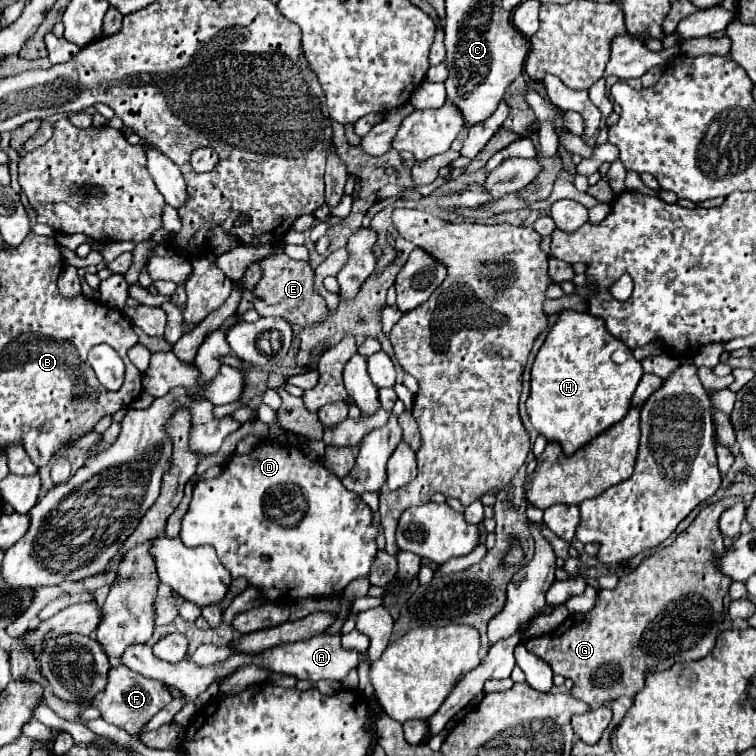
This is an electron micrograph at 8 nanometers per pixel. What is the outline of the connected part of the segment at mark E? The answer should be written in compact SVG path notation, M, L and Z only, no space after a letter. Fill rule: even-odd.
M280 253L266 257L262 263L264 275L254 289L254 309L260 317L282 317L290 325L318 325L328 317L328 307L322 295L314 293L314 271L304 261L294 261Z

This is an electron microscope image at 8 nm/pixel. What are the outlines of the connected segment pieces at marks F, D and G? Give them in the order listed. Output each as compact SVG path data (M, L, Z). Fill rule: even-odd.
M120 665L120 667L110 669L106 691L98 693L92 701L92 705L102 711L102 719L106 723L116 725L116 727L128 731L130 735L138 735L140 727L146 725L172 699L174 697L172 697L170 689L164 683L152 681L148 677L140 677L140 673L132 673L132 669L128 669L126 665Z
M262 443L262 445L258 445L248 455L234 455L230 459L230 463L224 465L224 469L222 469L222 473L218 477L206 479L206 481L198 481L196 487L194 487L194 495L192 495L190 507L188 507L186 515L182 517L182 529L180 529L180 539L182 539L184 545L192 545L192 547L212 545L216 549L216 553L218 553L220 563L230 571L230 575L234 579L236 577L246 577L248 583L258 585L262 589L262 593L264 593L266 599L276 599L280 595L288 595L290 599L340 595L352 579L358 579L358 577L370 573L374 555L378 551L378 547L376 547L376 535L378 535L378 529L372 523L370 507L360 499L360 495L348 491L342 485L342 481L332 471L328 471L322 463L310 461L310 459L306 459L306 455L300 449L294 449L294 447L288 447L288 445L280 445L280 443Z
M728 497L706 505L690 523L690 527L676 537L672 545L658 549L656 553L646 557L632 573L620 579L616 589L600 591L596 597L596 605L590 613L570 615L552 633L528 639L526 647L534 651L534 655L542 657L554 673L572 679L572 695L586 701L588 705L596 705L606 699L634 697L638 691L642 691L648 673L664 671L680 661L696 661L706 657L718 637L718 629L724 619L722 599L728 593L728 585L732 583L732 579L720 573L714 563L714 559L726 551L718 529L718 519L722 511L726 511L738 501L738 497Z

